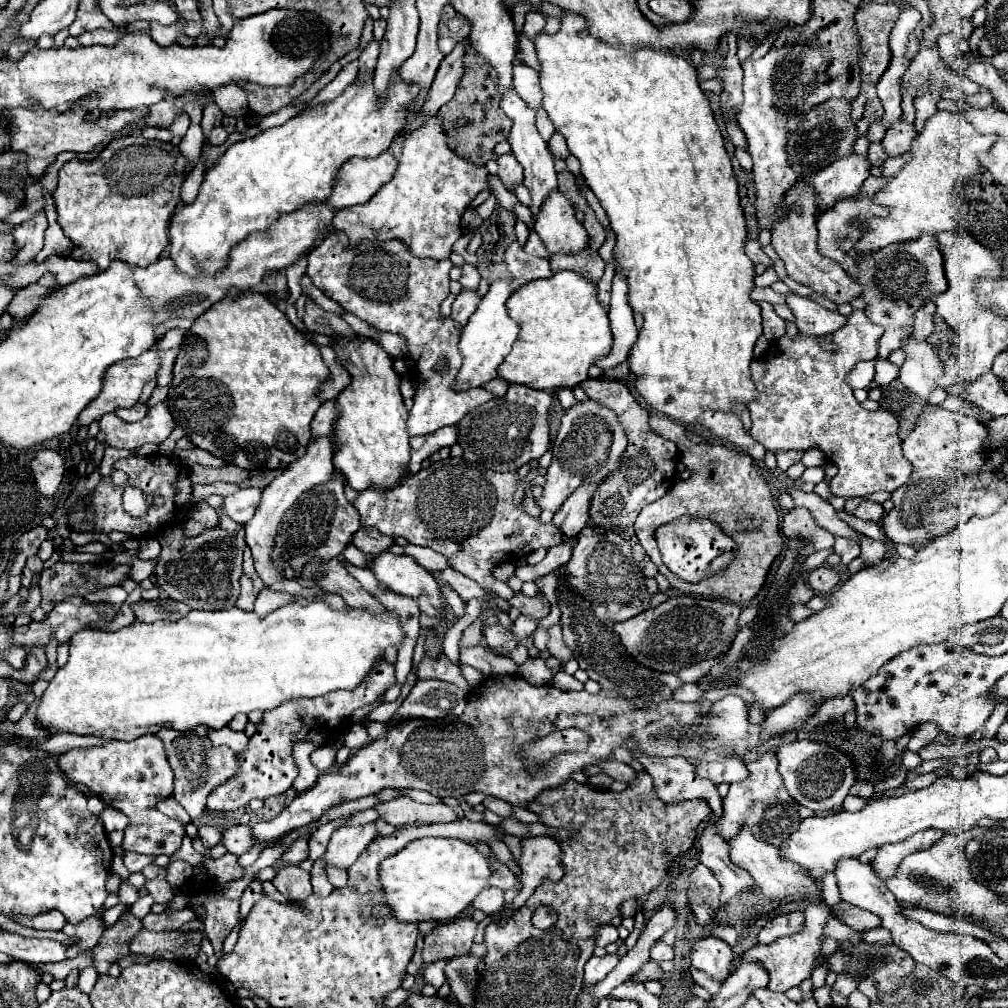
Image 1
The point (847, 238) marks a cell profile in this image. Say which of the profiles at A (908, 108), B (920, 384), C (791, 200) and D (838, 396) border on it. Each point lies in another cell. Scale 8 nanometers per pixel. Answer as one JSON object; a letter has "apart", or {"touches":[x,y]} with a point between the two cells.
{"A":"apart","B":{"touches":[904,340]},"C":{"touches":[833,259]},"D":{"touches":[878,325]}}

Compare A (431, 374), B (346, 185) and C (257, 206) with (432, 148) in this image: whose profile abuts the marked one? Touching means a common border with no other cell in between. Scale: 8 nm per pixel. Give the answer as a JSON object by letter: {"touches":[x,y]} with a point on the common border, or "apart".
{"A":{"touches":[389,238]},"B":{"touches":[379,187]},"C":{"touches":[394,138]}}

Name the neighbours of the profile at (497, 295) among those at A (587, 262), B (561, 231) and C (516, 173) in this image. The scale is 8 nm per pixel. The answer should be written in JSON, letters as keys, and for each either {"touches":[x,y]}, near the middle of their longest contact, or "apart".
{"A":"apart","B":"apart","C":"apart"}

